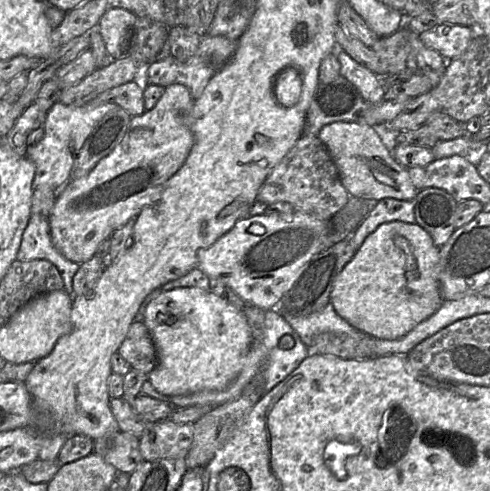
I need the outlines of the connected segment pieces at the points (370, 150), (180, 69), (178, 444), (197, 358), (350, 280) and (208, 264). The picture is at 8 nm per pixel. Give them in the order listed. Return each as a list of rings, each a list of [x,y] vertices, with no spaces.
[[[333,122],[322,127],[317,137],[335,162],[350,197],[412,201],[417,195],[419,190],[413,185],[407,168],[397,162],[373,127],[357,122]]]
[[[209,36],[201,38],[198,50],[187,62],[181,63],[171,55],[157,58],[145,68],[147,84],[167,87],[172,84],[182,84],[188,88],[194,99],[199,98],[210,79],[221,70],[231,59],[237,47],[237,39],[226,36]]]
[[[111,398],[110,408],[118,423],[119,431],[132,434],[138,438],[140,452],[146,461],[185,458],[187,456],[193,442],[193,424],[176,424],[169,420],[148,423],[123,398]]]
[[[199,288],[162,292],[145,307],[143,323],[157,353],[157,364],[147,381],[167,396],[226,388],[240,372],[252,344],[252,331],[244,310]]]
[[[402,221],[384,223],[337,275],[330,303],[356,329],[378,339],[399,339],[442,305],[439,262],[440,248],[421,226]]]
[[[298,211],[294,212],[290,220],[284,220],[278,215],[247,215],[210,247],[198,253],[197,268],[209,278],[218,279],[226,287],[232,288],[247,305],[257,306],[263,310],[276,309],[297,281],[303,267],[314,256],[331,247],[328,224],[329,221]]]

